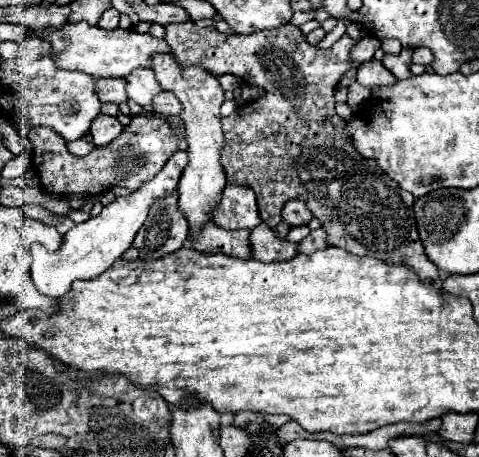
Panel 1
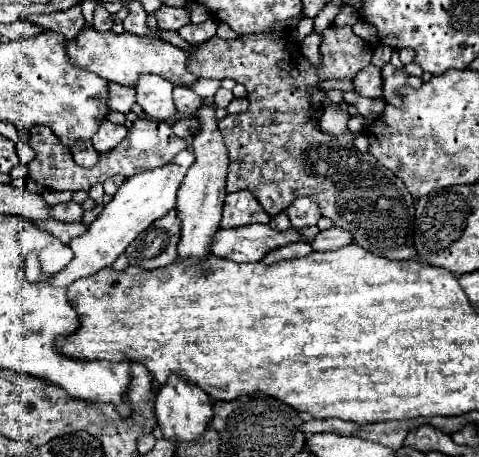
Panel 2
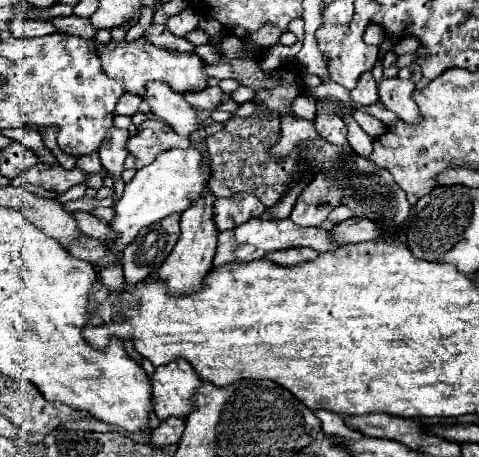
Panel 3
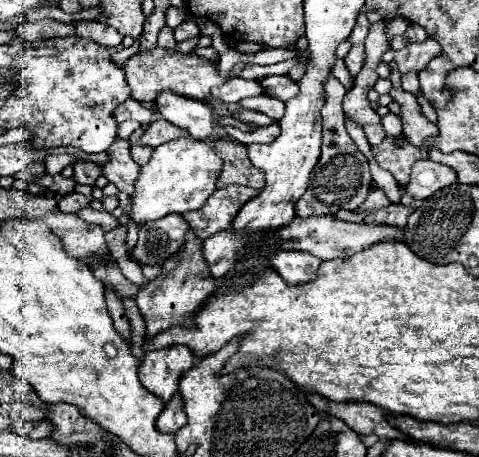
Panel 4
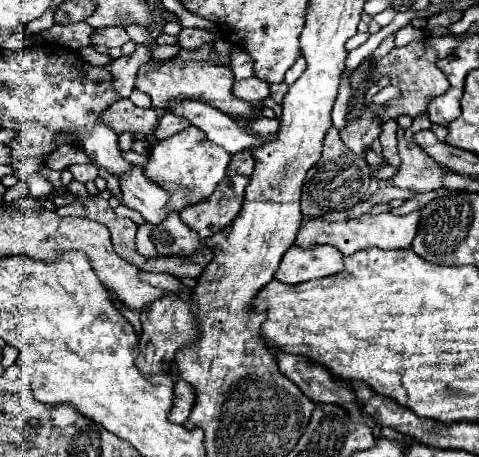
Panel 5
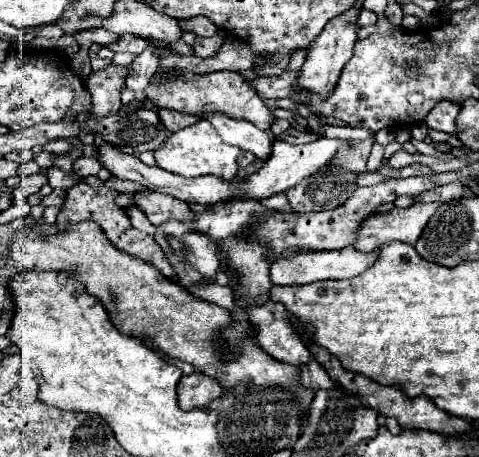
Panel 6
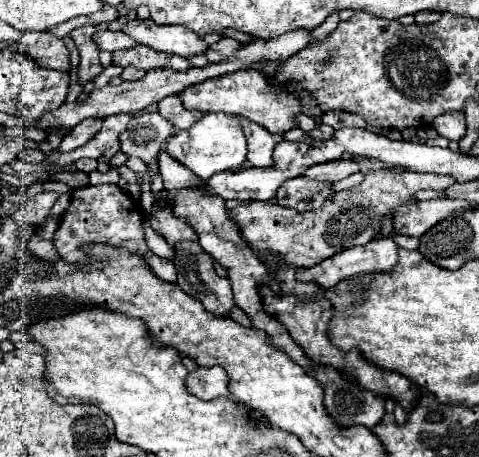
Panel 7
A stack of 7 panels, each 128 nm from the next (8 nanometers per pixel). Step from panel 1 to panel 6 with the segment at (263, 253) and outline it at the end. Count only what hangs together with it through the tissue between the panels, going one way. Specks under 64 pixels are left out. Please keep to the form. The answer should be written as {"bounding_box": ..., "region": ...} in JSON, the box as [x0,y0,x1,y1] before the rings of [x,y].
{"bounding_box":[270,246,376,286],"region":[[[352,246],[332,250],[332,252],[296,252],[296,256],[284,256],[284,260],[276,260],[270,270],[272,284],[278,286],[302,286],[316,280],[340,280],[340,278],[354,278],[368,270],[376,260],[376,250],[362,254],[356,252]]]}

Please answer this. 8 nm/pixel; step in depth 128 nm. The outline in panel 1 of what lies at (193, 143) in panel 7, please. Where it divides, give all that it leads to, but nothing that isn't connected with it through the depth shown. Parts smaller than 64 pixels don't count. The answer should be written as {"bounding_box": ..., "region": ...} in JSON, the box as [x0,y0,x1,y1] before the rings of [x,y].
{"bounding_box":[32,150,188,298],"region":[[[178,150],[168,158],[168,164],[158,172],[158,176],[152,182],[146,182],[138,192],[132,192],[126,198],[116,198],[110,206],[102,208],[102,212],[88,222],[76,224],[72,230],[68,230],[62,236],[62,246],[58,252],[46,252],[44,246],[32,244],[32,282],[44,296],[50,298],[62,298],[66,292],[70,292],[70,284],[76,278],[96,278],[106,268],[110,268],[116,260],[122,258],[122,254],[132,246],[132,240],[140,226],[144,224],[148,216],[148,208],[154,204],[156,198],[164,198],[170,192],[176,190],[180,174],[188,162],[186,152]]]}

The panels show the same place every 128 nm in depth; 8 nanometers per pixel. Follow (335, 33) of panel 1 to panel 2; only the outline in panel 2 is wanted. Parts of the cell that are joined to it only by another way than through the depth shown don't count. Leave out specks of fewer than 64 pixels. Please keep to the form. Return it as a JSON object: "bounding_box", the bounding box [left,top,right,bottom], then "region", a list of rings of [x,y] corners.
{"bounding_box":[334,6,360,26],"region":[[[344,6],[344,8],[340,8],[334,24],[336,26],[354,26],[358,20],[360,20],[360,16],[356,14],[356,10],[352,6]]]}

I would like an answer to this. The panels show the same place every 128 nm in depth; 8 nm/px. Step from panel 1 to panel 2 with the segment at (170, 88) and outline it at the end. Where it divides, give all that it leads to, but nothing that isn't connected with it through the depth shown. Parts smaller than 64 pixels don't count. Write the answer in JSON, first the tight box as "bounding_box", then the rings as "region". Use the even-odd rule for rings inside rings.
{"bounding_box":[178,80,228,260],"region":[[[200,80],[202,88],[192,88],[196,94],[200,94],[200,98],[204,100],[204,108],[214,108],[214,94],[220,88],[218,80]],[[196,116],[200,122],[198,134],[192,140],[194,148],[194,164],[188,168],[184,182],[178,188],[178,218],[182,220],[182,238],[178,244],[178,260],[196,256],[198,260],[204,260],[210,252],[210,242],[220,228],[220,216],[222,216],[222,204],[226,198],[226,174],[228,174],[228,150],[224,146],[222,134],[218,130],[218,118],[212,116]]]}

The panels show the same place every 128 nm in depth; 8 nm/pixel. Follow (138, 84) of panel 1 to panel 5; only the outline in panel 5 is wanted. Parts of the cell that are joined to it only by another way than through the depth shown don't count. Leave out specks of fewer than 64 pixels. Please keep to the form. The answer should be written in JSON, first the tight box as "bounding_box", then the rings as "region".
{"bounding_box":[168,100,260,154],"region":[[[176,100],[176,104],[172,104],[168,112],[186,118],[192,126],[200,128],[208,136],[208,140],[216,142],[230,154],[256,148],[260,144],[258,136],[248,134],[230,116],[224,116],[224,112],[200,100]]]}

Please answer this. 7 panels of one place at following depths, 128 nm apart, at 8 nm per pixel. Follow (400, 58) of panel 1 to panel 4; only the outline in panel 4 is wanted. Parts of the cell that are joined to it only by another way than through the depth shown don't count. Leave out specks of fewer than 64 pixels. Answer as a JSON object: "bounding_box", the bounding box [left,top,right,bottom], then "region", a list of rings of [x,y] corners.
{"bounding_box":[388,88,438,148],"region":[[[392,88],[388,92],[396,104],[400,104],[400,118],[404,124],[404,138],[408,138],[414,146],[422,148],[426,138],[436,136],[438,128],[432,124],[422,112],[420,104],[416,102],[416,96],[410,92],[404,92],[402,88]]]}

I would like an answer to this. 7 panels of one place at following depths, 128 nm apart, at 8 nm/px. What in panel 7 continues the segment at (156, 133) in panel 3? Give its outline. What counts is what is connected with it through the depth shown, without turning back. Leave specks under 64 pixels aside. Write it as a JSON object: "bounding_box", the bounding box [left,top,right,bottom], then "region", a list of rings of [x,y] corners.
{"bounding_box":[158,96,202,130],"region":[[[168,96],[168,98],[160,100],[158,102],[158,112],[160,112],[160,116],[164,116],[178,130],[186,130],[196,120],[202,118],[202,112],[198,112],[198,110],[186,110],[182,106],[182,102],[180,102],[178,96]]]}

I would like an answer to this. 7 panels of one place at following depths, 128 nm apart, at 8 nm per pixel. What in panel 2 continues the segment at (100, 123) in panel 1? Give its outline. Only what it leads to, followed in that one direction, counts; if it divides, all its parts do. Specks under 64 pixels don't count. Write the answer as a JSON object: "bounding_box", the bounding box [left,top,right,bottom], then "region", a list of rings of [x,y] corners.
{"bounding_box":[92,120,128,154],"region":[[[104,120],[100,124],[96,136],[92,136],[92,142],[94,142],[94,148],[102,154],[102,152],[112,150],[126,134],[128,134],[126,126],[118,126],[118,124],[112,124],[110,120]]]}

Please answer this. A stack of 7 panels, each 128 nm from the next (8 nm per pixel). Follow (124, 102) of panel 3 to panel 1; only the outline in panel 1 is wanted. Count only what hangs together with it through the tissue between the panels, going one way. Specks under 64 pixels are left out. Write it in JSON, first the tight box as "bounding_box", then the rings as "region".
{"bounding_box":[96,80,126,102],"region":[[[96,80],[96,94],[100,102],[126,102],[126,80]]]}

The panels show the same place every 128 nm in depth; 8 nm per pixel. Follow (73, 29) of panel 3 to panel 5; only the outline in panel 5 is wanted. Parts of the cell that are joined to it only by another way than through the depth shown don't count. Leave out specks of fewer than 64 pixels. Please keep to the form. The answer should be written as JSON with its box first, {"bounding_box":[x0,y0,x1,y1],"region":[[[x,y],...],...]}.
{"bounding_box":[92,28,130,48],"region":[[[98,28],[98,30],[94,30],[94,34],[92,34],[92,46],[100,46],[100,44],[104,44],[104,46],[108,46],[108,48],[114,48],[114,46],[122,46],[122,44],[126,44],[130,38],[128,38],[128,34],[126,34],[126,30],[124,28]]]}

